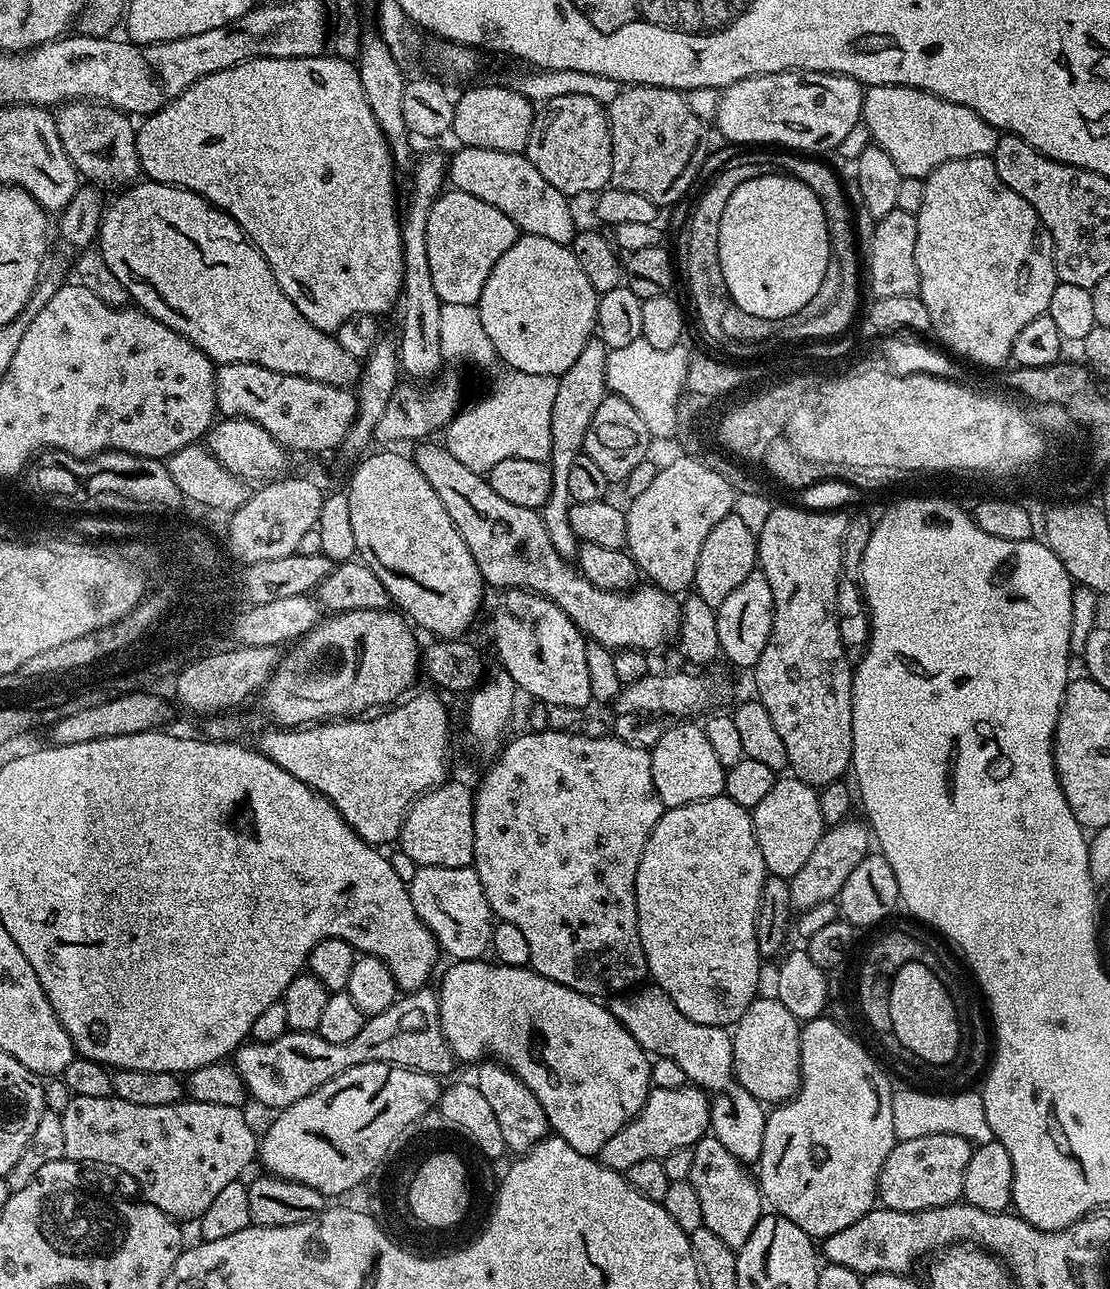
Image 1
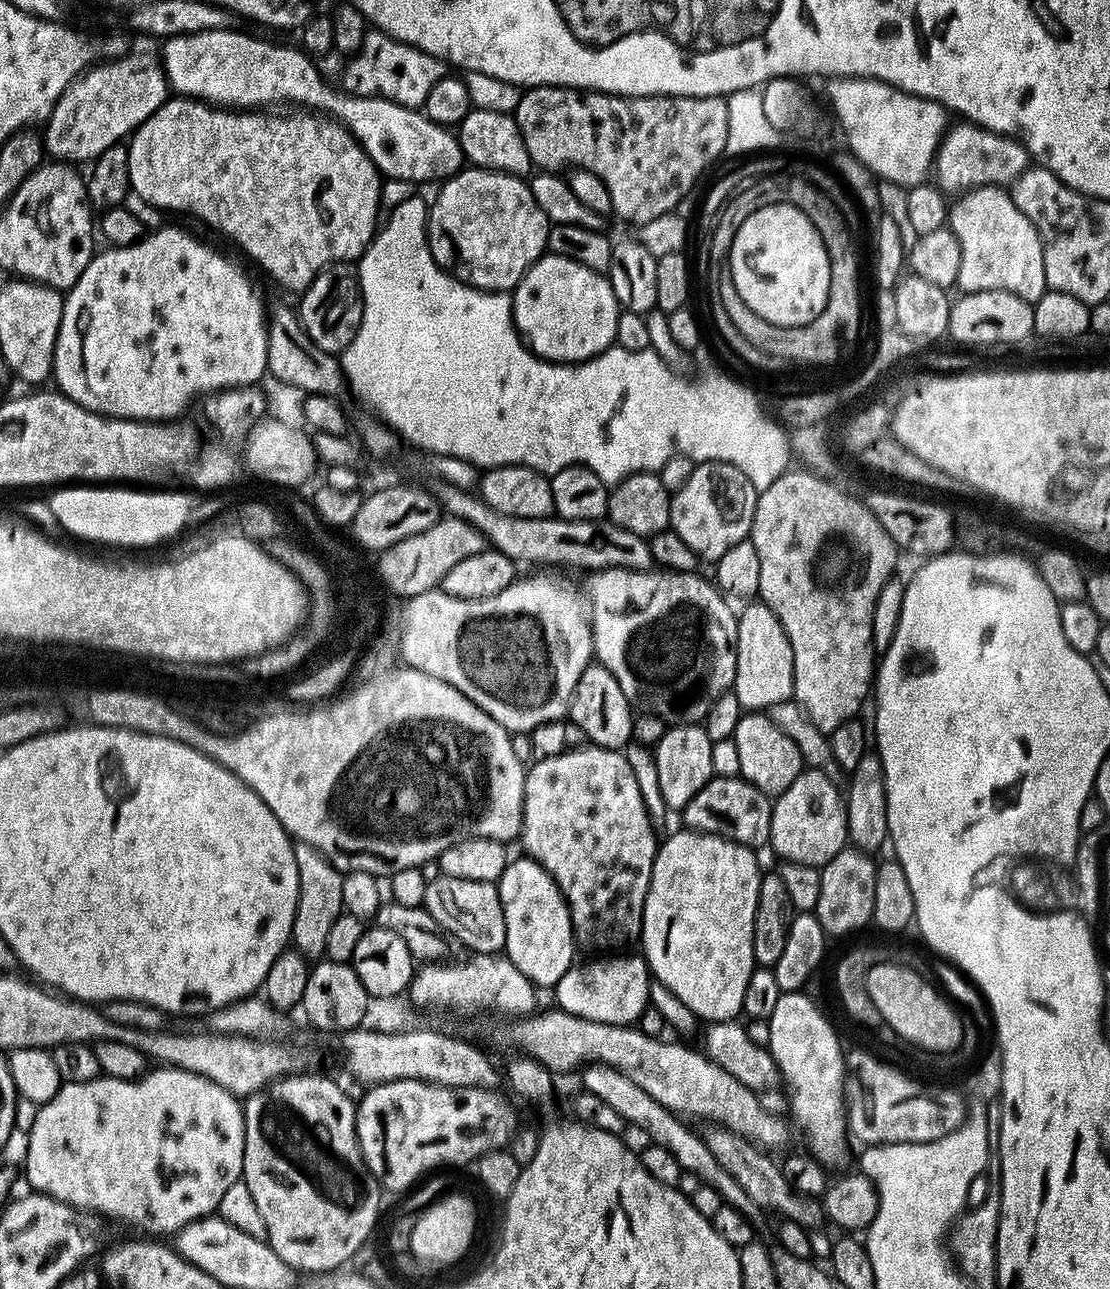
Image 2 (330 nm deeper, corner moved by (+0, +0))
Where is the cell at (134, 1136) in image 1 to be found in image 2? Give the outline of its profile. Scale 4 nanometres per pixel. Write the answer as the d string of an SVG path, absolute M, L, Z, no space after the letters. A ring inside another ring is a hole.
M156 1066L156 1068L147 1073L143 1078L137 1078L135 1080L119 1080L118 1078L110 1078L101 1074L97 1080L91 1080L90 1082L70 1082L69 1084L61 1083L60 1089L54 1098L50 1102L39 1105L35 1109L36 1117L32 1120L32 1129L28 1132L28 1149L24 1152L24 1172L22 1168L22 1176L28 1179L28 1184L33 1193L42 1196L52 1196L58 1202L66 1202L70 1206L75 1208L82 1208L85 1212L94 1212L101 1217L109 1218L113 1216L116 1220L125 1220L128 1224L137 1224L140 1228L149 1228L149 1233L160 1234L156 1232L169 1232L169 1234L175 1234L181 1232L190 1222L200 1220L203 1216L213 1215L219 1209L223 1196L226 1195L226 1190L230 1190L230 1186L234 1186L236 1180L241 1179L244 1174L244 1147L246 1146L246 1134L244 1133L244 1110L241 1101L237 1097L231 1096L222 1086L218 1086L218 1082L210 1082L210 1078L202 1078L198 1074L194 1074L190 1070L182 1070L181 1068L170 1068L167 1066Z

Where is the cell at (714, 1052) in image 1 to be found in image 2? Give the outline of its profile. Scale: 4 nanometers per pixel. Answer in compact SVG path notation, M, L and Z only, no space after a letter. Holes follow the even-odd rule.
M608 954L603 958L592 958L589 964L573 963L570 971L554 985L555 1007L590 1022L635 1025L640 1015L648 1009L652 980L648 962L643 955Z

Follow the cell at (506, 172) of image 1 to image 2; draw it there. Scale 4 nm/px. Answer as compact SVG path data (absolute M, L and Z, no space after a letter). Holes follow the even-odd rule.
M232 28L204 29L200 33L186 33L165 39L162 63L168 79L169 89L176 96L186 96L189 100L198 100L225 110L260 110L264 104L300 104L301 109L315 110L317 113L332 117L347 128L366 150L370 162L374 162L381 177L392 180L413 180L424 184L427 180L443 182L465 167L464 151L455 131L445 125L435 124L423 111L407 108L398 102L390 102L377 96L352 96L339 87L331 88L320 77L316 69L317 61L299 47L287 48L284 44L271 44L268 40L259 40L256 36L247 36Z

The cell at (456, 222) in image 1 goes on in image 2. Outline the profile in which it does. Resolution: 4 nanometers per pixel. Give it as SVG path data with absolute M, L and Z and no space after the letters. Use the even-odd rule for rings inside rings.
M475 166L465 167L456 173L455 176L448 177L439 185L440 193L436 196L436 201L431 201L428 210L428 245L434 254L434 258L439 262L441 268L445 268L447 272L457 276L463 284L468 284L471 288L481 288L484 292L506 292L511 293L516 287L516 283L522 278L522 274L526 274L526 270L545 255L548 246L548 230L550 221L546 218L546 214L542 214L538 202L534 202L534 194L531 187L519 176L507 176L504 172L491 172L488 168L478 168Z

